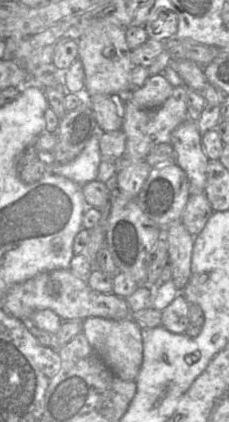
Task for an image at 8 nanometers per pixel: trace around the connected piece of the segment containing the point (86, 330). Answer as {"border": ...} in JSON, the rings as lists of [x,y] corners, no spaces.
{"border":[[[89,317],[82,321],[82,333],[110,370],[124,381],[135,381],[143,362],[142,329],[132,318],[122,320]]]}

